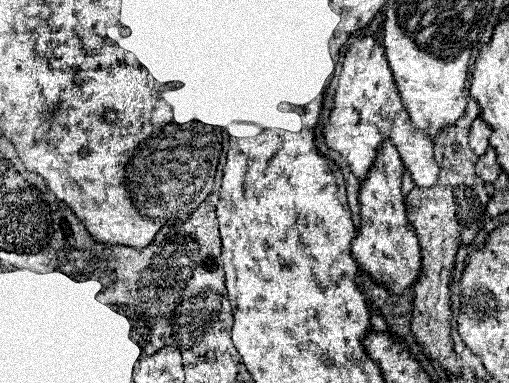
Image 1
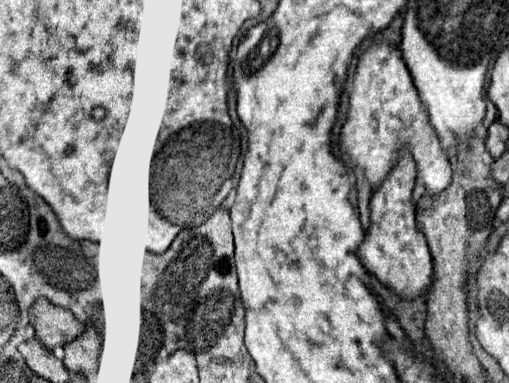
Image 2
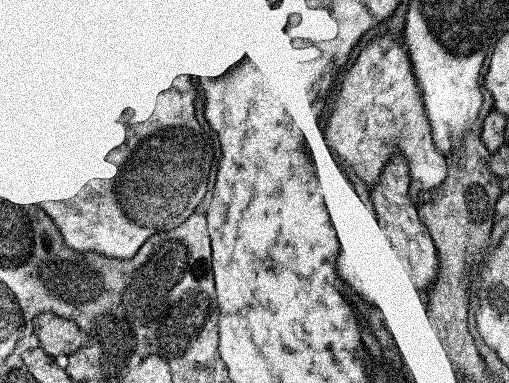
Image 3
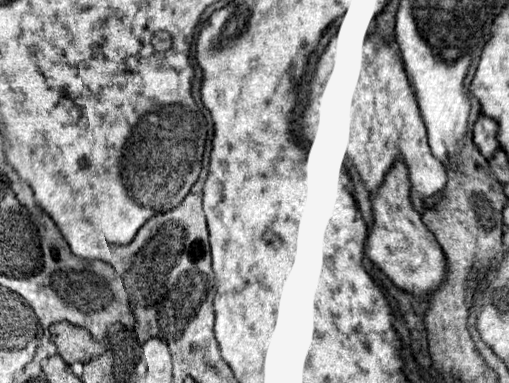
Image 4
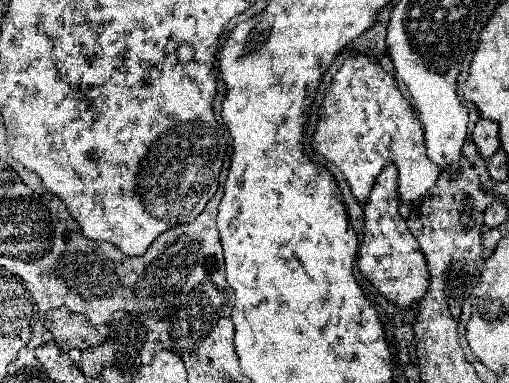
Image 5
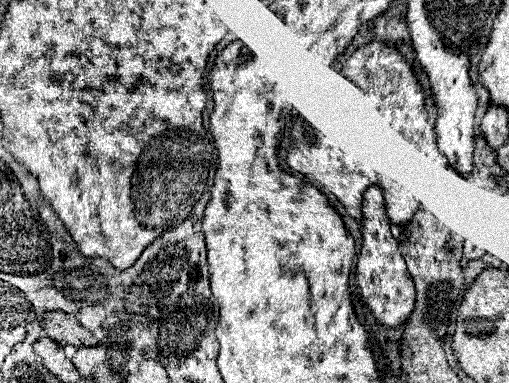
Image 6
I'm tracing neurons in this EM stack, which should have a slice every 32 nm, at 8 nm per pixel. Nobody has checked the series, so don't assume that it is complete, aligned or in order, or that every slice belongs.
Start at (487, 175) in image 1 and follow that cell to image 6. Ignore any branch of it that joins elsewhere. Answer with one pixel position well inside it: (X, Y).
(508, 158)

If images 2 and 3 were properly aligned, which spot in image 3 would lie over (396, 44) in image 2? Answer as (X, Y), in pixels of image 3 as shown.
(399, 31)

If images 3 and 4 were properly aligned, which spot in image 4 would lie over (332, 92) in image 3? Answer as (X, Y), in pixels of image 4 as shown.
(308, 79)

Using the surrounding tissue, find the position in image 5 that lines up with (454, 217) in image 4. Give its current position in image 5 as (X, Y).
(436, 216)

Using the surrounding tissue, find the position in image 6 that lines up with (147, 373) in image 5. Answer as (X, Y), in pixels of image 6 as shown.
(135, 379)

